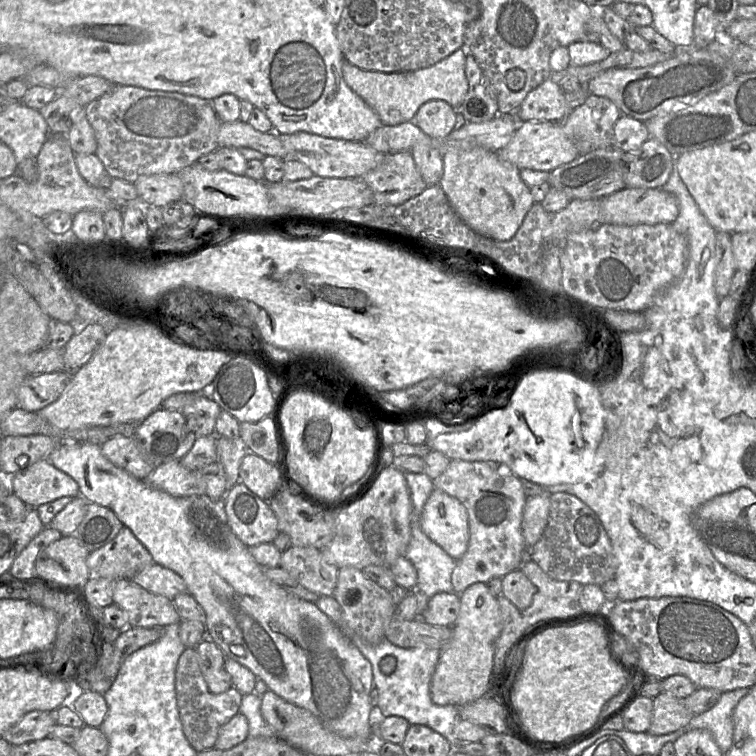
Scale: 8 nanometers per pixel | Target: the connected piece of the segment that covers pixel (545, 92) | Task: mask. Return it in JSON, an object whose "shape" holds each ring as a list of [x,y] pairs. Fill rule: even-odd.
{"shape":[[[547,79],[527,94],[515,116],[519,122],[561,122],[569,112],[563,90],[557,82]]]}

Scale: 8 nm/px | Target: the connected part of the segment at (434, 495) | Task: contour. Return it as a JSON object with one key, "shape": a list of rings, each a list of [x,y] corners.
{"shape":[[[434,488],[421,514],[421,529],[456,561],[468,548],[468,513],[455,497]]]}

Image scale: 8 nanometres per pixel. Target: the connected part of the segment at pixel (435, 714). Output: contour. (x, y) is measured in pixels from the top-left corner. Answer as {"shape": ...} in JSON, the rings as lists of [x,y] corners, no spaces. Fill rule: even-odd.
{"shape":[[[349,634],[348,637],[372,665],[373,684],[378,691],[379,718],[403,717],[410,725],[427,726],[444,736],[454,747],[459,745],[460,742],[454,735],[455,724],[462,720],[458,707],[455,705],[439,706],[432,701],[430,694],[431,679],[441,650],[429,647],[401,648],[391,643],[386,637],[377,645],[370,645],[355,634]],[[386,656],[394,656],[397,660],[396,669],[389,675],[385,675],[380,669],[380,662]]]}

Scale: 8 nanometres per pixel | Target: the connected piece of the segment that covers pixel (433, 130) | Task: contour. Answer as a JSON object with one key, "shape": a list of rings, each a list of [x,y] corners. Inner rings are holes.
{"shape":[[[430,100],[420,106],[413,122],[429,137],[443,138],[454,130],[456,110],[443,100]]]}

